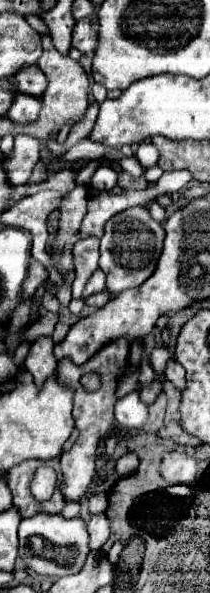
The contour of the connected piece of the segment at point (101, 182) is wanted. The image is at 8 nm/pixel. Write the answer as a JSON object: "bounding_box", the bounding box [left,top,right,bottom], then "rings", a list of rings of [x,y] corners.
{"bounding_box":[91,165,119,191],"rings":[[[101,165],[95,171],[95,175],[93,175],[91,189],[95,189],[95,191],[109,191],[113,185],[117,185],[117,179],[119,179],[119,175],[117,175],[115,169]]]}

